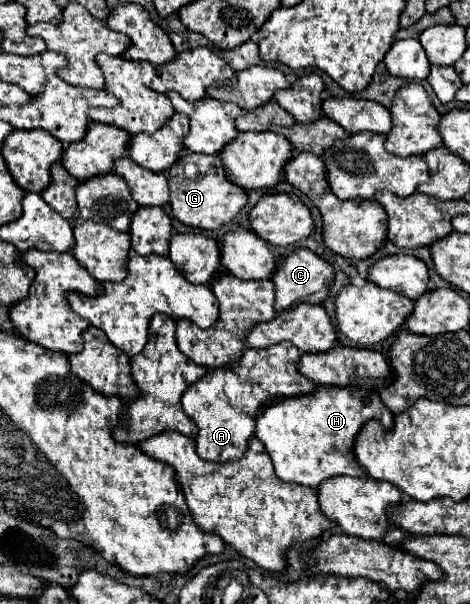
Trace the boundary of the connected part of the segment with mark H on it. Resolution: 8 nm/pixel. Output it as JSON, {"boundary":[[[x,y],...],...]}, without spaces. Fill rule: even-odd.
{"boundary":[[[316,386],[310,396],[280,398],[264,406],[256,416],[254,436],[266,446],[280,480],[316,488],[332,476],[366,476],[364,468],[354,460],[352,444],[360,426],[370,418],[380,420],[386,428],[392,428],[394,422],[392,412],[384,408],[376,390]]]}

